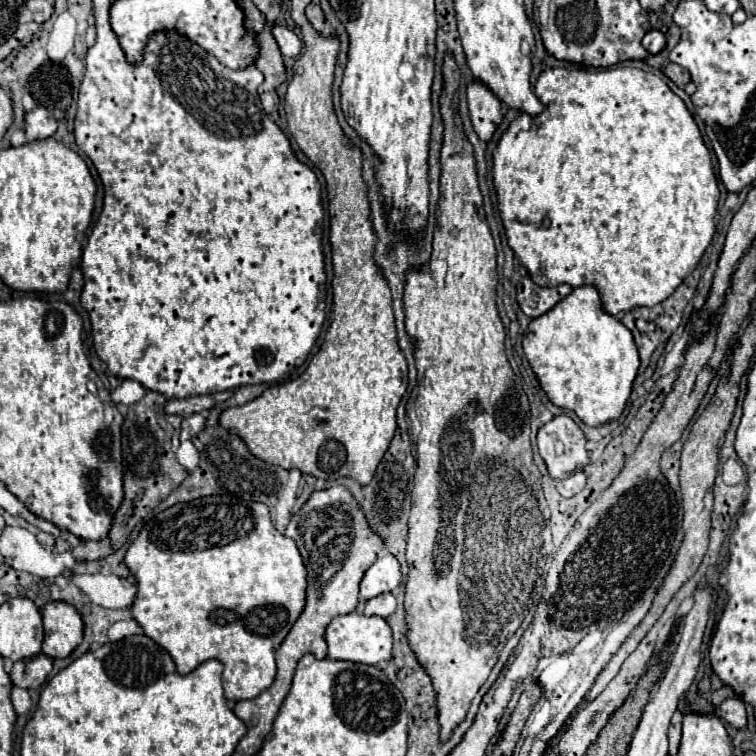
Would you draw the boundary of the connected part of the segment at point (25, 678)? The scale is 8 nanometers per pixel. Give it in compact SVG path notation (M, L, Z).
M38 653L34 657L16 661L10 673L10 679L16 687L24 687L24 689L32 689L32 687L40 687L48 673L52 671L52 659L44 653Z

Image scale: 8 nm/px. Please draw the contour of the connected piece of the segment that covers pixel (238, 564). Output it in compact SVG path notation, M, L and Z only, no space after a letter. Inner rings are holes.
M228 495L176 503L142 525L124 563L138 587L132 617L146 637L170 653L180 675L188 675L208 659L218 659L224 665L224 697L230 701L254 699L272 685L276 675L274 651L304 609L306 567L296 541L276 531L264 503L244 503L242 499L228 499Z

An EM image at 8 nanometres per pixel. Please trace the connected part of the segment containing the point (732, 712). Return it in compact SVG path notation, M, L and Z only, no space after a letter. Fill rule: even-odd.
M726 699L720 705L720 717L736 729L746 727L746 707L740 699Z

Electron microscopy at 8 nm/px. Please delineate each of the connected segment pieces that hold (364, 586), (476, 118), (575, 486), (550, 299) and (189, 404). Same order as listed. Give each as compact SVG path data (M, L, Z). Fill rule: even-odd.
M382 553L364 573L364 579L360 583L360 597L372 599L380 593L388 593L396 589L400 581L402 581L402 573L396 557L390 553Z
M472 79L466 89L474 131L480 139L488 141L502 121L502 101L478 79Z
M578 471L578 473L572 473L564 481L558 481L556 489L558 489L558 493L562 497L572 497L572 495L576 495L576 493L580 493L584 489L584 483L586 483L586 475L582 471Z
M524 277L518 283L518 305L528 319L536 319L552 309L560 299L572 291L570 285L558 287L538 287L530 277Z
M200 395L200 397L186 397L186 399L170 399L164 407L164 411L168 415L194 415L194 413L202 413L206 409L214 407L214 399L208 395Z

